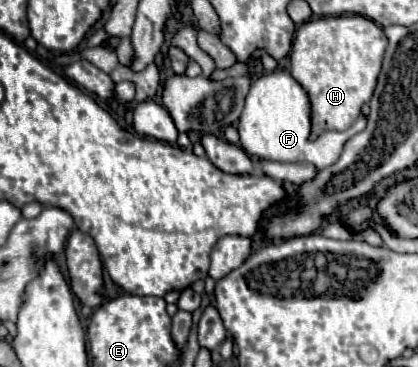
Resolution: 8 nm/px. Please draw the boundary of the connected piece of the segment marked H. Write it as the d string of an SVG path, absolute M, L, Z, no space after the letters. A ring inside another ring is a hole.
M322 16L296 30L290 52L290 72L306 88L312 102L312 138L324 130L346 130L370 100L380 74L388 38L364 16Z

